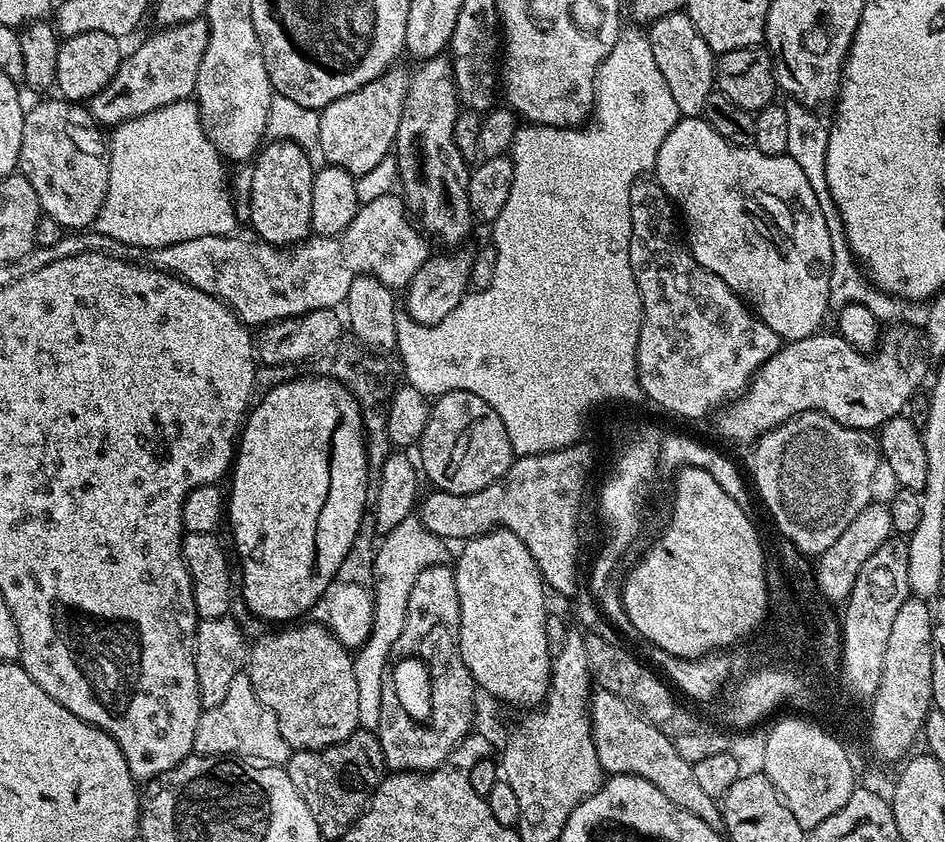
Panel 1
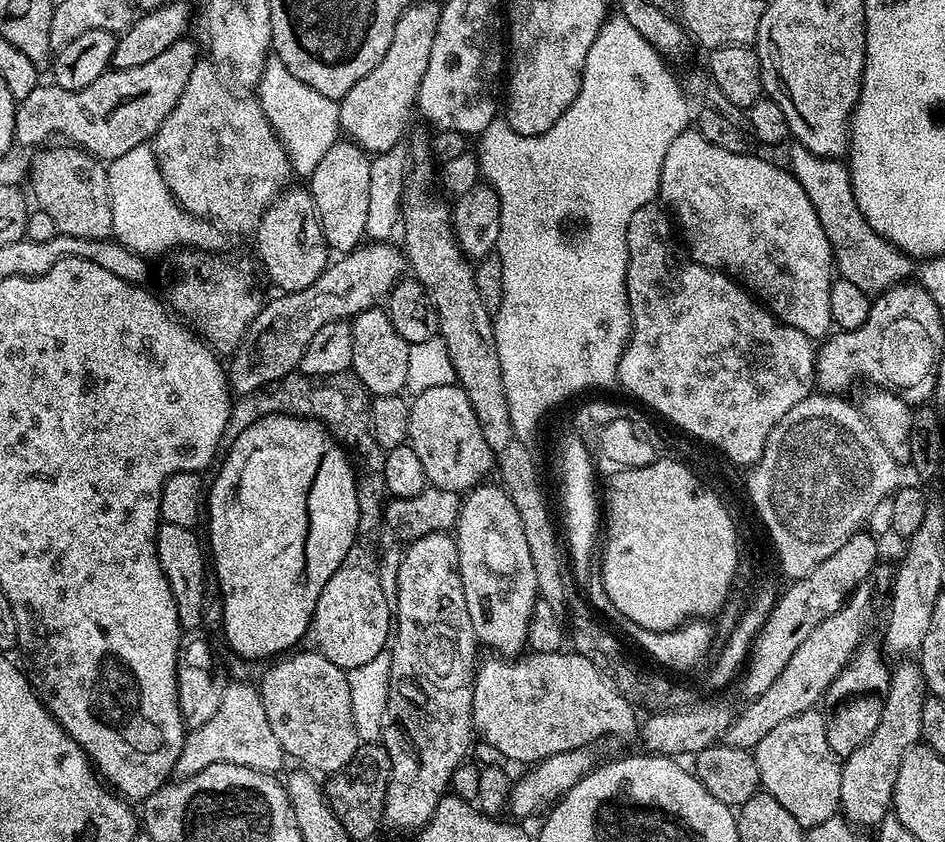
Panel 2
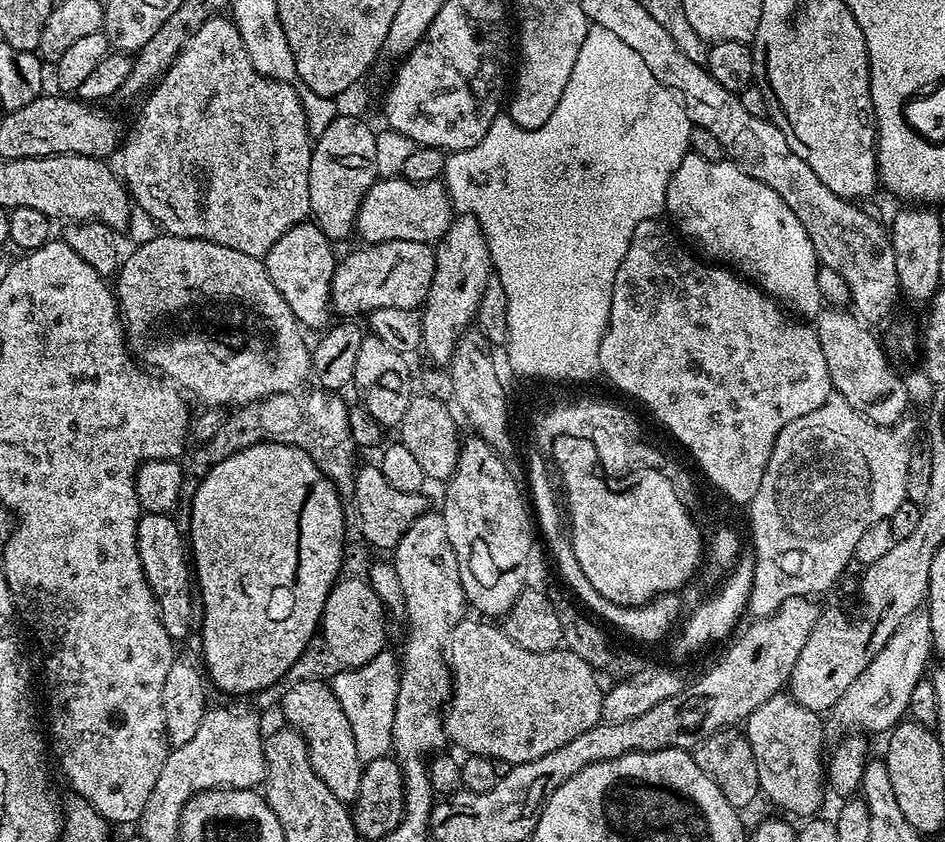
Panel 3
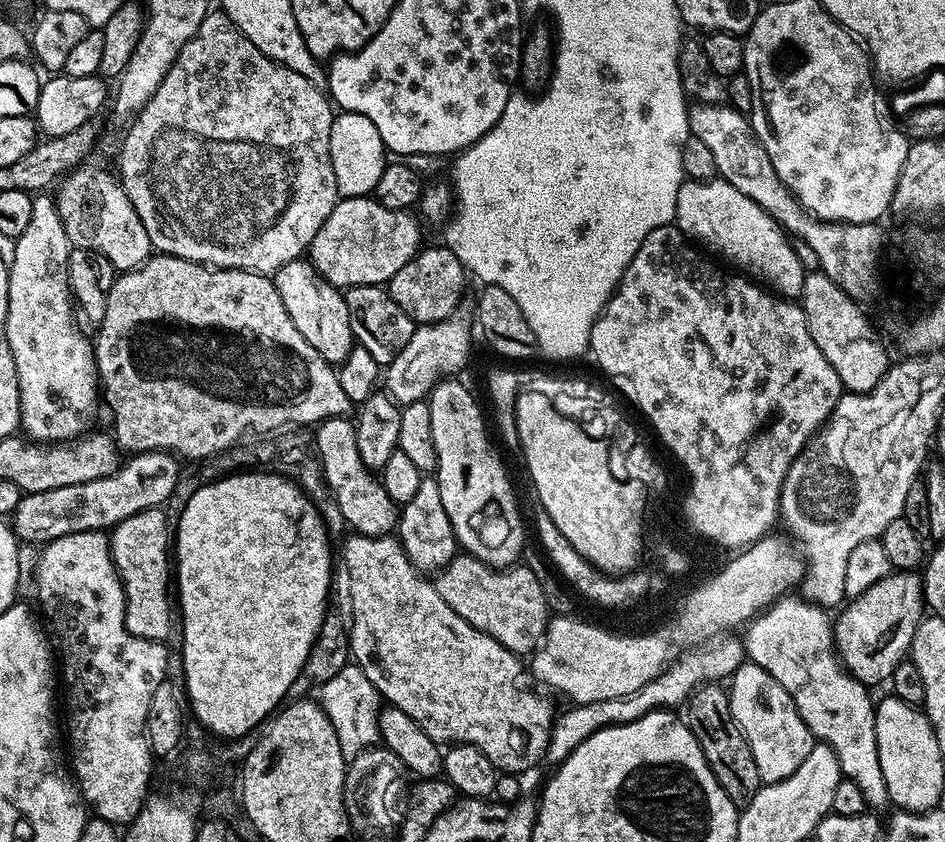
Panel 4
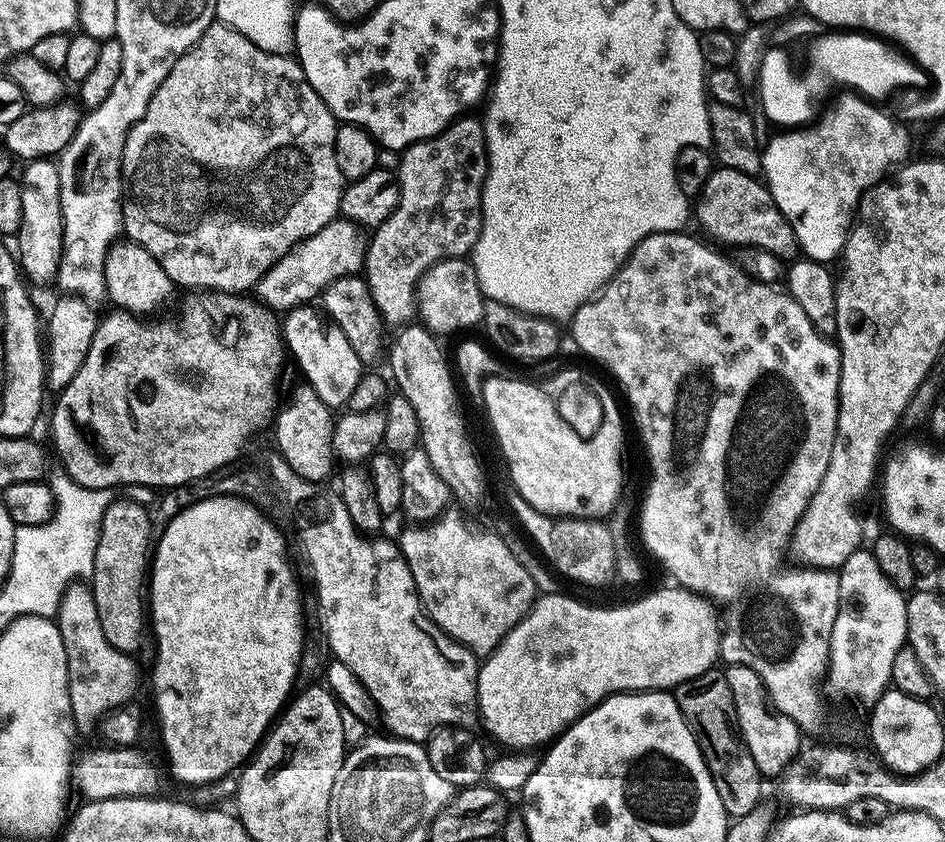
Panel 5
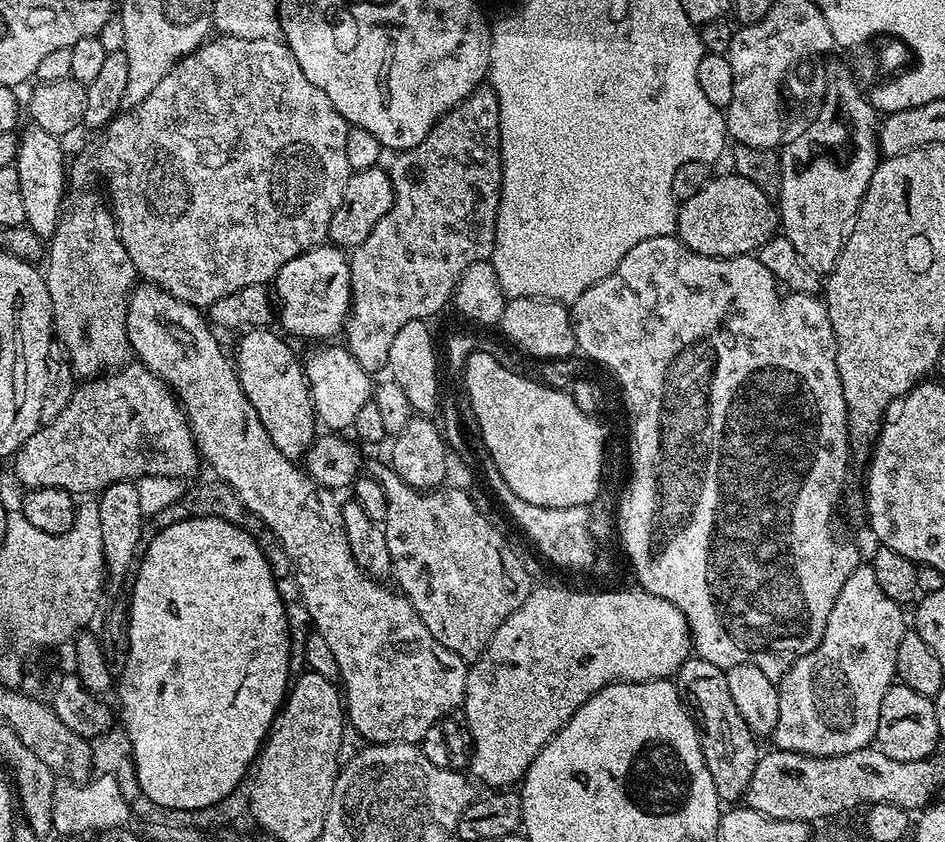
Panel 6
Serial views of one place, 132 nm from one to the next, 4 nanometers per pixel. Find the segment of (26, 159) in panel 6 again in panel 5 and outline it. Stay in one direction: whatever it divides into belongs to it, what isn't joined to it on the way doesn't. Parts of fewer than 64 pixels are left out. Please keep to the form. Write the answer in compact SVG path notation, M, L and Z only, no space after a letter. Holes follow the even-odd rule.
M51 159L29 161L20 174L22 222L16 235L19 267L33 286L46 286L57 279L64 249L64 219L61 206L60 169Z

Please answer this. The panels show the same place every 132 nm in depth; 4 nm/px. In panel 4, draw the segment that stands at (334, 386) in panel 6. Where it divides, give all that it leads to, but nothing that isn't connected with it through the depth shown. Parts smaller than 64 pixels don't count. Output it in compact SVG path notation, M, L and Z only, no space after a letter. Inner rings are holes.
M297 258L286 262L274 273L280 301L292 325L302 338L325 362L336 366L344 361L354 347L348 307L344 297L331 284L320 279L307 259Z

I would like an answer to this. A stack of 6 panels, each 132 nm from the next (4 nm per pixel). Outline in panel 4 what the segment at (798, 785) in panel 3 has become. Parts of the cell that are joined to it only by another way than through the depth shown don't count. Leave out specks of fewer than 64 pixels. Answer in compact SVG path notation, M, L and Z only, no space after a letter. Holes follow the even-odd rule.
M751 662L740 664L730 680L733 684L728 692L728 701L732 717L750 746L750 754L754 754L754 763L758 766L761 781L764 784L777 784L790 778L790 774L794 774L794 770L798 770L798 766L806 762L806 754L810 754L814 743L813 734L806 726L794 698L790 698L788 691L770 673L762 670L762 666Z

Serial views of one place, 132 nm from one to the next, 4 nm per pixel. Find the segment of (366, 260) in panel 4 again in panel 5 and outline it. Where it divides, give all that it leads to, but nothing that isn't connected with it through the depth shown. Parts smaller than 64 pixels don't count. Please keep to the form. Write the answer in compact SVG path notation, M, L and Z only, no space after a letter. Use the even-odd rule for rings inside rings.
M331 220L318 234L306 238L277 262L256 283L255 295L262 304L277 313L287 313L290 308L301 307L302 302L312 302L338 278L357 275L363 269L368 253L369 237L365 229L353 220Z

